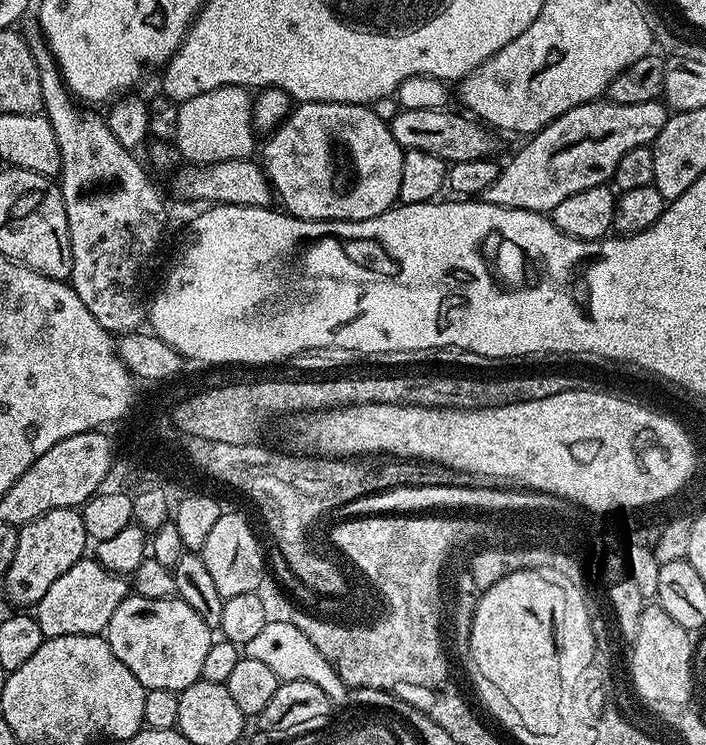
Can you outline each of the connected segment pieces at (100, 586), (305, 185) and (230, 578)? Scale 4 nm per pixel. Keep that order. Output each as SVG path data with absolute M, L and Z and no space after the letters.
M85 558L74 562L62 578L50 585L50 590L34 606L34 615L42 634L46 638L54 636L99 636L107 629L114 610L130 594L130 584L123 576L115 576L95 558Z
M310 102L309 104L297 103L289 111L287 118L273 128L268 140L263 141L262 152L264 148L264 160L262 167L268 181L272 184L272 190L277 201L281 200L283 211L289 216L296 216L300 220L365 220L374 218L386 210L390 210L400 199L400 187L402 186L402 158L405 149L401 148L398 141L394 138L390 124L378 118L378 114L372 106L366 104L339 104L338 102Z
M221 511L217 524L210 530L199 554L206 562L206 570L210 570L214 587L218 589L218 594L222 594L224 601L234 598L234 594L257 591L266 578L260 540L256 537L255 530L248 525L247 518L240 512Z

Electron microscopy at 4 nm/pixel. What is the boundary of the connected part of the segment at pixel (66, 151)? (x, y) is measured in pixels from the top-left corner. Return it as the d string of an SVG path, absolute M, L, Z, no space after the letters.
M39 31L27 33L26 39L40 71L42 82L42 112L50 126L54 126L54 138L60 147L60 174L58 183L66 206L66 222L70 226L70 246L74 266L71 286L82 298L82 306L90 310L100 326L115 335L139 331L147 321L146 300L140 297L140 275L148 264L148 259L156 252L160 239L164 236L164 223L168 212L164 200L156 189L148 172L135 160L133 149L122 146L110 130L107 119L99 111L81 106L74 99L60 73L60 67L52 57L52 51Z

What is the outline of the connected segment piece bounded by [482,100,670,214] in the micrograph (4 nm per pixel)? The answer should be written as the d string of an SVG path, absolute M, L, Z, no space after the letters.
M660 100L650 102L634 102L633 104L614 104L611 102L593 102L574 106L566 110L554 122L547 124L543 130L531 137L529 144L524 144L512 156L512 161L501 167L498 178L486 186L482 198L486 203L514 210L530 210L551 214L558 202L570 198L570 194L578 194L578 190L590 190L590 186L608 184L618 170L618 162L630 150L647 148L658 138L662 126L666 126L670 115L667 104Z

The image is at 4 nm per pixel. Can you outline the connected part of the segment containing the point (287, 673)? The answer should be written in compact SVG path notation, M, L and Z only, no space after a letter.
M269 618L266 626L262 626L262 631L250 642L242 646L244 656L255 658L258 662L263 662L269 670L274 670L274 674L279 680L301 680L302 682L314 682L314 686L321 688L326 693L326 698L330 698L333 705L340 706L343 700L347 701L350 696L350 689L338 678L334 666L318 654L318 649L314 647L314 642L298 630L298 626L290 626L290 622L278 622Z

